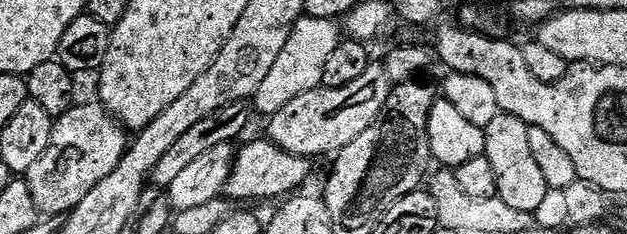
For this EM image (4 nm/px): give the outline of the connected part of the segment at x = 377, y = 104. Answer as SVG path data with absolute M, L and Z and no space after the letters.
M371 64L363 76L344 88L320 85L316 90L303 92L303 96L295 96L291 104L283 104L272 111L268 141L300 158L318 160L324 154L335 156L347 148L351 140L363 136L363 132L367 132L367 128L371 128L371 124L380 118L390 89L391 83L384 65Z

